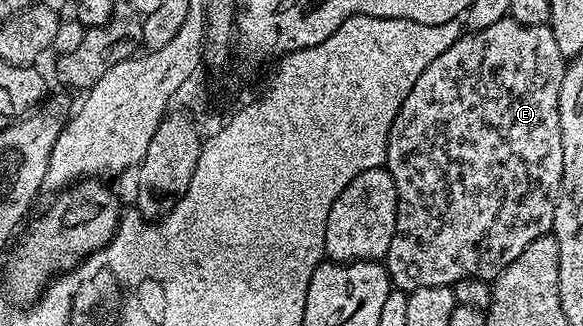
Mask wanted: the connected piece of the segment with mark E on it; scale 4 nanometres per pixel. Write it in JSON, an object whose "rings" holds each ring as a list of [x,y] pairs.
{"rings":[[[506,17],[487,25],[482,31],[462,34],[446,51],[439,53],[439,57],[435,57],[435,61],[431,61],[431,65],[427,65],[425,72],[417,78],[391,125],[384,162],[397,190],[395,233],[391,237],[391,249],[383,260],[389,282],[396,290],[408,293],[424,287],[452,287],[464,279],[492,281],[503,273],[503,269],[507,269],[507,265],[511,265],[511,261],[515,261],[515,257],[519,257],[519,253],[523,253],[523,249],[527,249],[527,245],[531,245],[531,241],[535,241],[535,237],[552,232],[555,205],[563,181],[559,89],[563,85],[566,66],[565,55],[559,53],[555,33],[548,25],[519,25],[514,19]]]}

